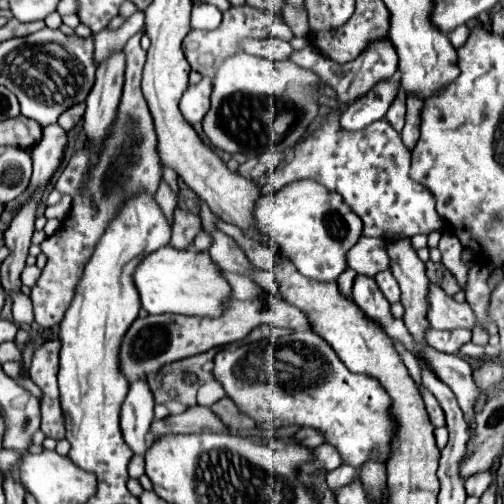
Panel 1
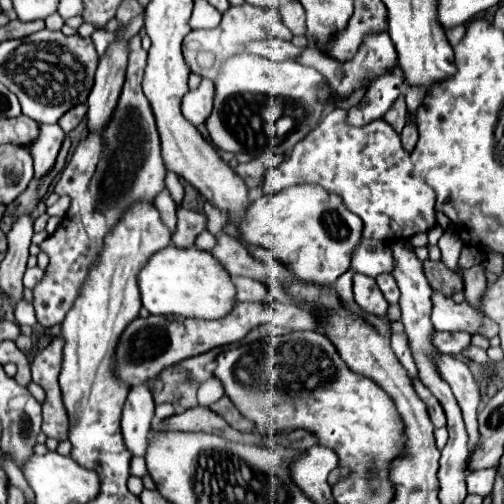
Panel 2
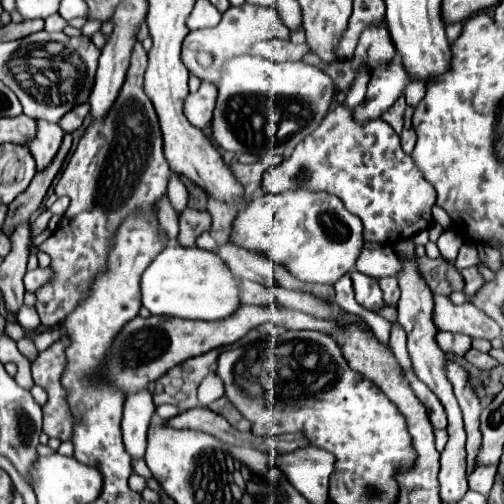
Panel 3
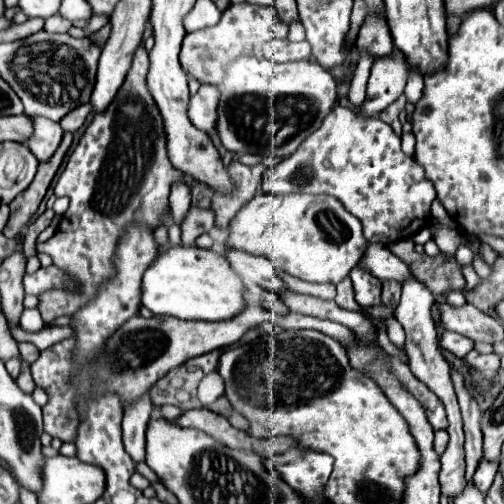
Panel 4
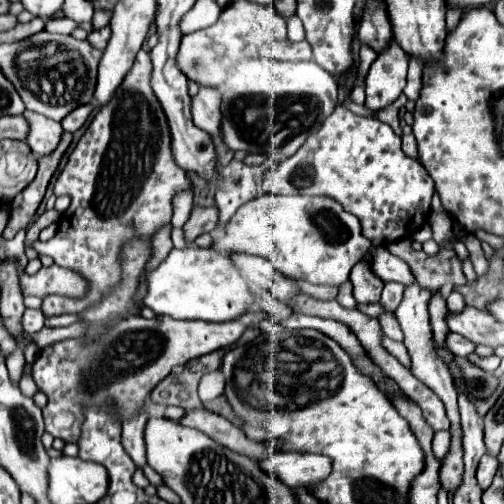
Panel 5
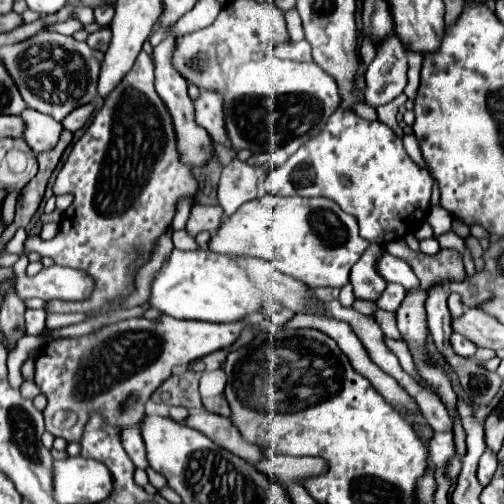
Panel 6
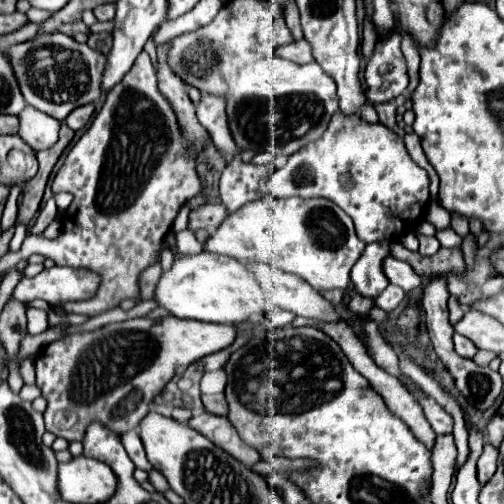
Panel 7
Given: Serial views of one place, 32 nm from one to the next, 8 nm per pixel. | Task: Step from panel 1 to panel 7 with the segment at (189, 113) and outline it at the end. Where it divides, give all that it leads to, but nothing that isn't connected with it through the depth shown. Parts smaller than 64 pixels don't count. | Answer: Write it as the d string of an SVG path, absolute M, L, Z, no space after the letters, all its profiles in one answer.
M202 96L200 104L196 106L198 122L208 130L214 146L224 154L240 154L242 150L236 146L232 132L228 128L228 116L226 116L226 100L216 96Z

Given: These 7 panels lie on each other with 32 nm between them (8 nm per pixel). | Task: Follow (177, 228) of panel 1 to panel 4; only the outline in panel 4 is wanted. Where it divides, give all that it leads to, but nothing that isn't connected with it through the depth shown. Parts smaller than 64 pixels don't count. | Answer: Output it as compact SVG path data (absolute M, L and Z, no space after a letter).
M190 208L184 224L182 224L182 242L186 246L192 246L194 240L204 234L210 232L214 228L214 212L212 208Z

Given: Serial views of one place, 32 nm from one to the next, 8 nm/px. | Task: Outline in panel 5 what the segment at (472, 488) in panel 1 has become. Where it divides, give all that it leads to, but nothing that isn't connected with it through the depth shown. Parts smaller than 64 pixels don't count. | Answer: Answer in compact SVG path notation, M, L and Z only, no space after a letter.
M484 454L480 458L480 466L478 466L478 472L476 472L476 478L478 478L478 484L482 488L488 488L488 484L492 482L494 474L496 474L496 468L498 468L498 460L490 454Z

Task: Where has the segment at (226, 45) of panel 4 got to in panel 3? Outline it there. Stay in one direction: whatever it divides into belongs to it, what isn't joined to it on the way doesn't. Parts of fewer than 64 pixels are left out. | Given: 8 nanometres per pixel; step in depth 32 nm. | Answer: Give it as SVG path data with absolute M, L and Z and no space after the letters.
M248 2L240 4L240 6L230 6L222 14L222 20L220 20L218 26L204 28L204 30L194 30L184 38L184 42L182 42L182 62L188 68L188 72L198 76L202 82L216 84L220 80L222 66L230 56L246 54L250 50L250 44L264 42L264 40L270 40L270 38L290 38L290 30L280 20L276 8L254 6L254 4L248 4Z

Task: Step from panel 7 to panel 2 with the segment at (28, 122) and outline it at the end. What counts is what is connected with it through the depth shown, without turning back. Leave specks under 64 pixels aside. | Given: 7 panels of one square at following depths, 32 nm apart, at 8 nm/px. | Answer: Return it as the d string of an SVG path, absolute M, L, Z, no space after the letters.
M40 124L40 134L30 144L30 154L34 158L34 170L36 170L34 176L36 178L44 176L52 168L64 138L66 138L66 134L58 124Z

